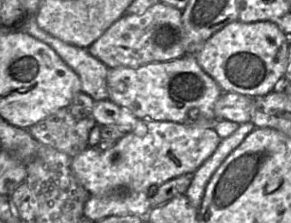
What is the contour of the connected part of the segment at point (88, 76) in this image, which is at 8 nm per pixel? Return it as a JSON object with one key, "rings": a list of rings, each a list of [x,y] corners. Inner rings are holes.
{"rings":[[[34,17],[26,19],[20,30],[44,42],[58,54],[80,78],[81,92],[94,101],[108,100],[106,77],[109,68],[91,56],[87,48],[76,47],[51,36],[38,27]]]}

